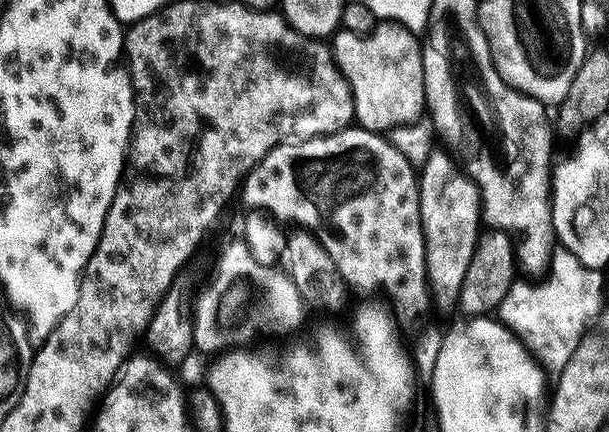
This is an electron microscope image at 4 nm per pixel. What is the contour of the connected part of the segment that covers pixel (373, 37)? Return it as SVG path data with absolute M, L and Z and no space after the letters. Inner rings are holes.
M378 25L365 37L337 30L332 36L333 63L346 79L354 102L357 126L366 131L388 133L393 127L415 122L423 114L424 69L422 47L405 27Z

